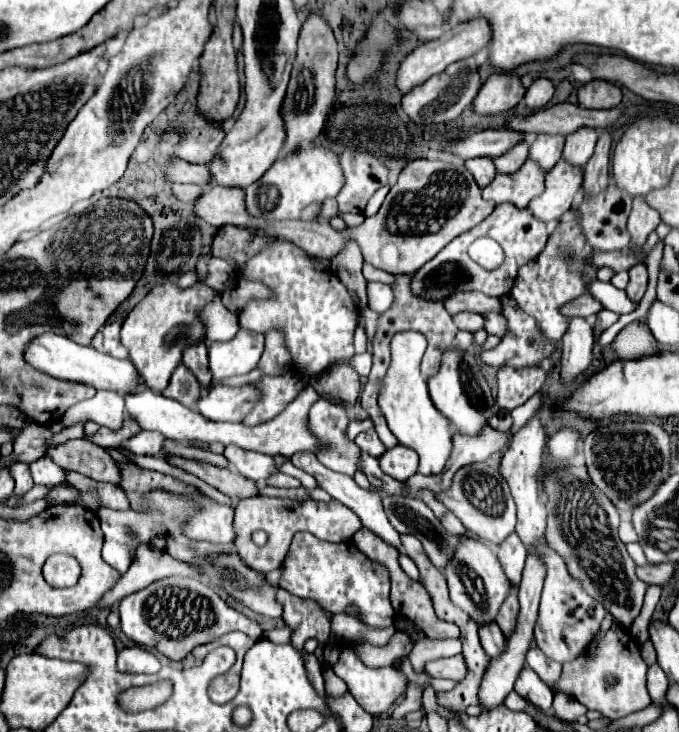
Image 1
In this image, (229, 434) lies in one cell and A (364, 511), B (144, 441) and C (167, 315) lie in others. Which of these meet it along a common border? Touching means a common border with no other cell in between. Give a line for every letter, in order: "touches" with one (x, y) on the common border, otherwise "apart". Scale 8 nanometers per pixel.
A: touches (302, 451)
B: touches (155, 431)
C: touches (152, 389)

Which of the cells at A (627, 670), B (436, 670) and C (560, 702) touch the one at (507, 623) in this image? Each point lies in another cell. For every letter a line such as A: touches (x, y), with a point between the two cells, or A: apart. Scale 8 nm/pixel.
A: apart
B: apart
C: apart

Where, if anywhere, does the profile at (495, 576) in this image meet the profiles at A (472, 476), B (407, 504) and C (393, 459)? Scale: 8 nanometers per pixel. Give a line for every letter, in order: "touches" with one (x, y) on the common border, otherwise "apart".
A: touches (484, 541)
B: touches (454, 555)
C: apart

